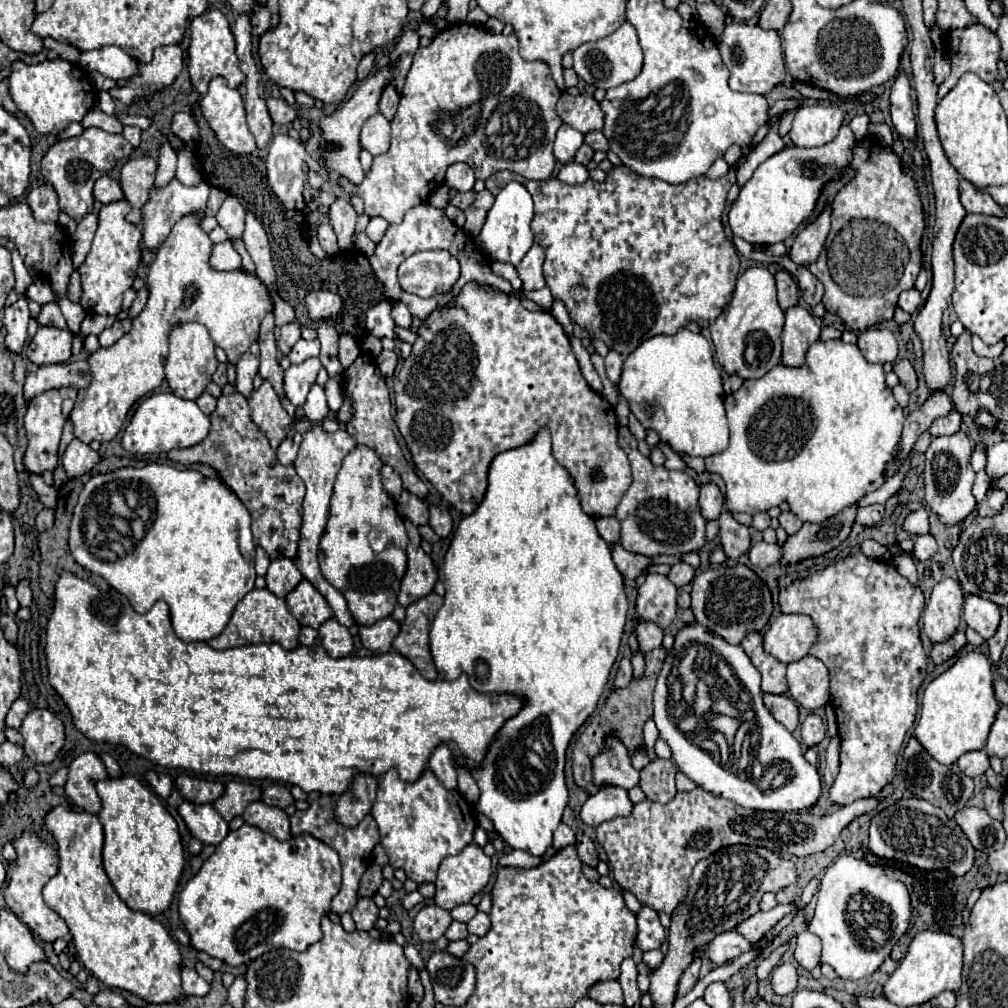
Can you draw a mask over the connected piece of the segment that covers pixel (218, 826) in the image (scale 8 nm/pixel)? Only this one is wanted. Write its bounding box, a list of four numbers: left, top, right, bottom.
[179,801,229,845]

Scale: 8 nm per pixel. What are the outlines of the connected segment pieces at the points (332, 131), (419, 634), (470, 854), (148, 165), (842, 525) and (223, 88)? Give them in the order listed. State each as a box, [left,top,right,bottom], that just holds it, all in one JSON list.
[[319,63,393,183],[393,593,443,681],[433,843,491,911],[121,157,157,225],[781,505,855,563],[199,77,257,155]]

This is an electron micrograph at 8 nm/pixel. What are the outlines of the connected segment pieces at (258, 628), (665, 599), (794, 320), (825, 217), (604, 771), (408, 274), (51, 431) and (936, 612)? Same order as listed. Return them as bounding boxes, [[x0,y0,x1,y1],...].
[[209,589,299,649],[637,573,677,629],[783,307,819,367],[789,203,831,263],[593,737,639,789],[399,251,459,297],[23,389,67,473],[923,579,963,643]]

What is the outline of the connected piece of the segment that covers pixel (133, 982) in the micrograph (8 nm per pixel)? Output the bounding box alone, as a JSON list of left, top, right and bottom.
[43,807,185,1003]

